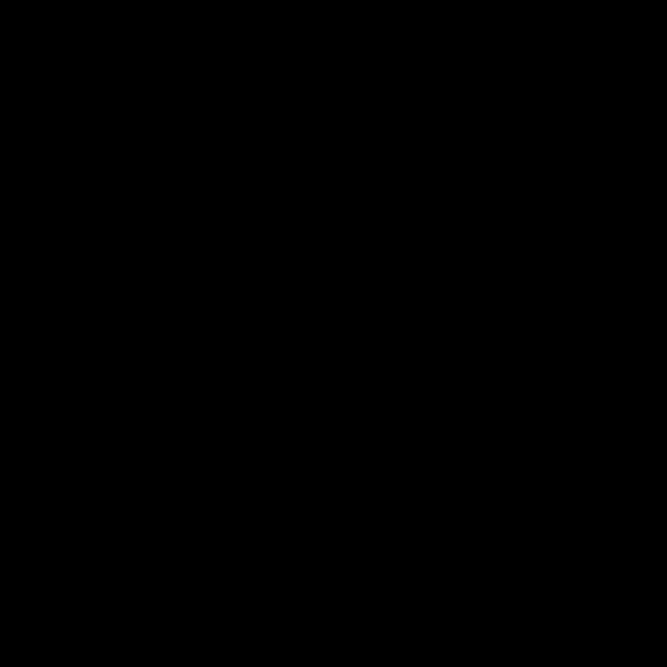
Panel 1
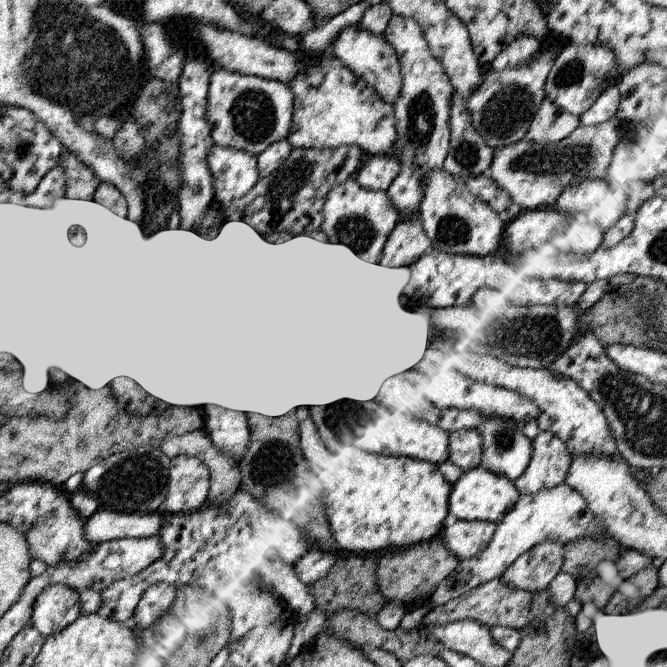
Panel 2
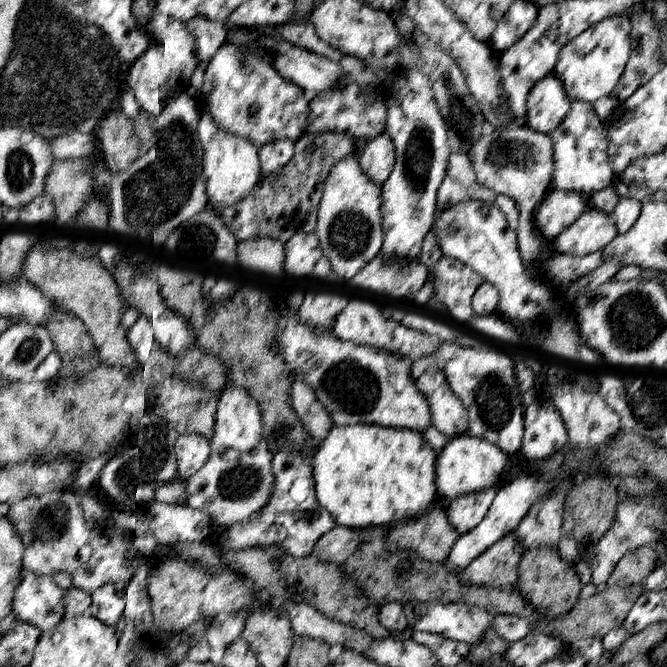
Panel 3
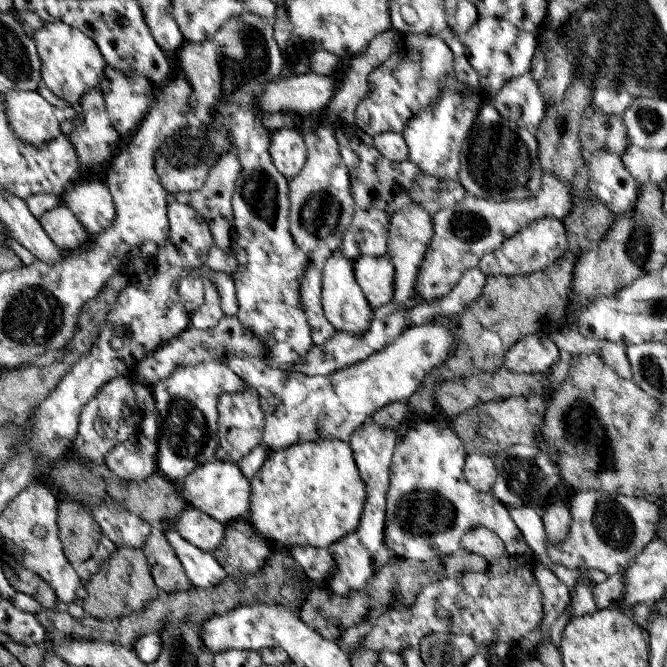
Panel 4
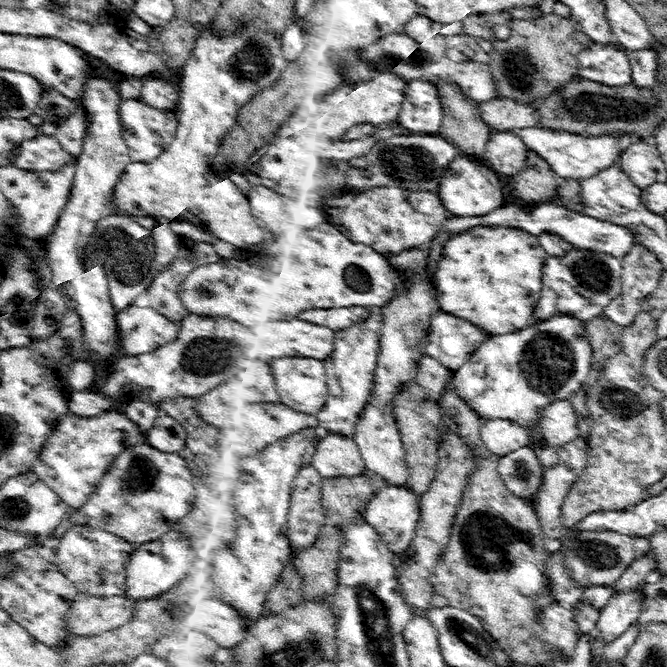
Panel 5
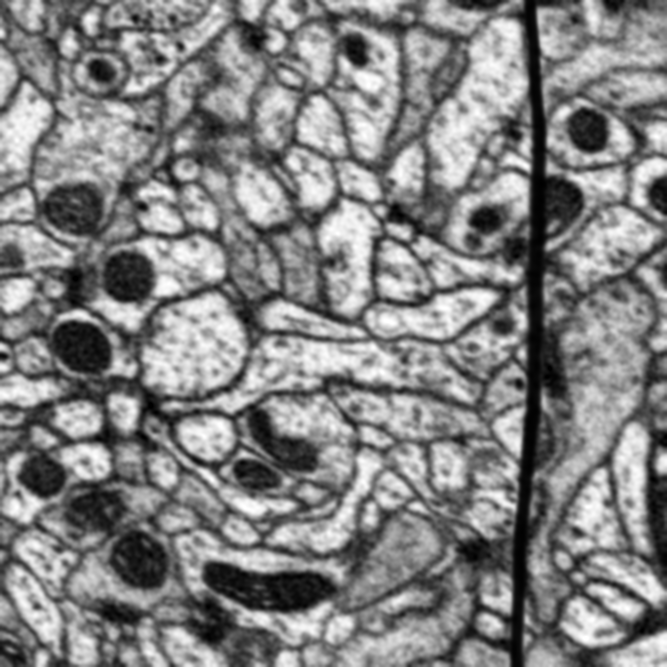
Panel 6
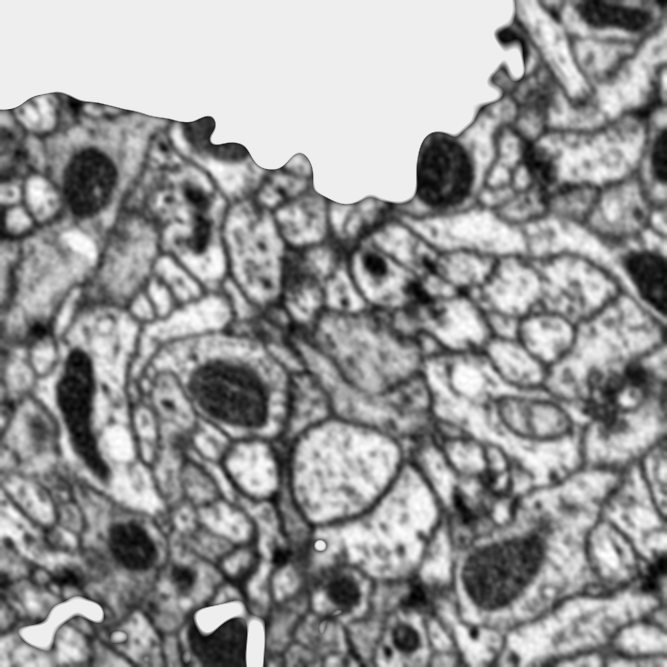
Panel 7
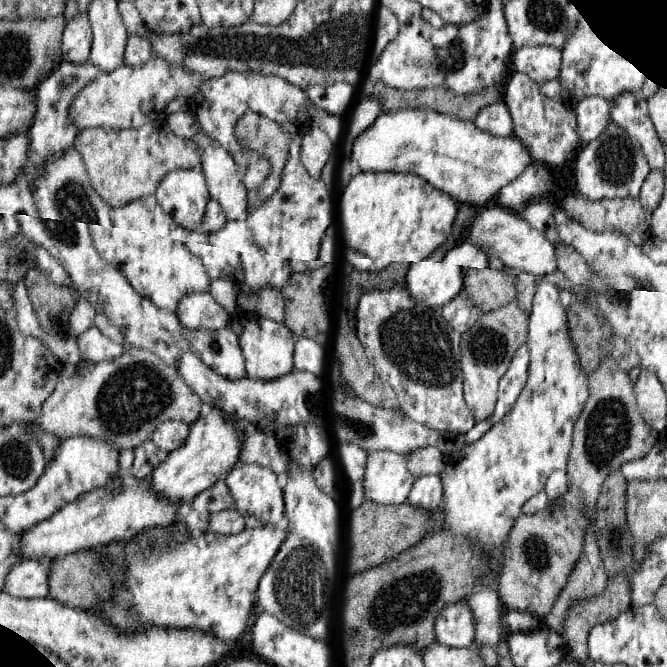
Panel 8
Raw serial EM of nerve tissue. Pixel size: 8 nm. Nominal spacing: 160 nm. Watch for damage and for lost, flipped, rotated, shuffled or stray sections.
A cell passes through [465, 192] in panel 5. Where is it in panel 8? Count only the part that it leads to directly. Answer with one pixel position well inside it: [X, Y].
[436, 278]

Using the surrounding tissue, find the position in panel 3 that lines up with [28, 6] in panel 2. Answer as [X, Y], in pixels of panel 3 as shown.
[29, 23]

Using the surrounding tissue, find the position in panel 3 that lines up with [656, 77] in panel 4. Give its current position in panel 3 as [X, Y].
[6, 103]

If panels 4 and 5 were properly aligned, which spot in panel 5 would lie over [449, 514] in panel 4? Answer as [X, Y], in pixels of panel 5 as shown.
[544, 397]

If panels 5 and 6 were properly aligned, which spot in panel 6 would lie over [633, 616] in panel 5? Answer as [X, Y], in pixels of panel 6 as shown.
[84, 6]

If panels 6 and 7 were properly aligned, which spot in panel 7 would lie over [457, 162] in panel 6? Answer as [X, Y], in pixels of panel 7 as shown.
[494, 214]

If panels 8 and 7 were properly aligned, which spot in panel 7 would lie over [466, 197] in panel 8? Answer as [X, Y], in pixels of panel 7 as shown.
[310, 525]

